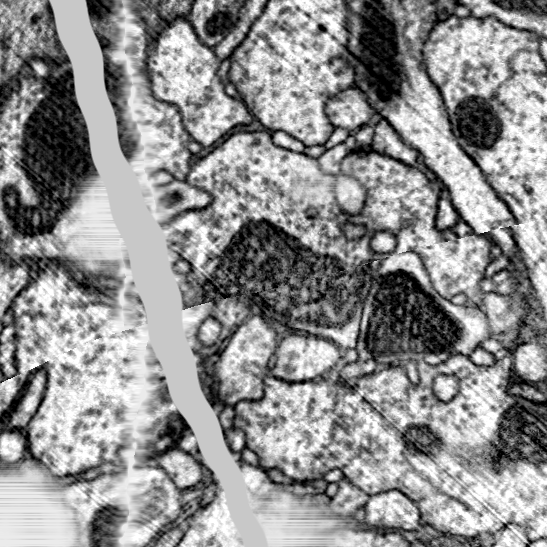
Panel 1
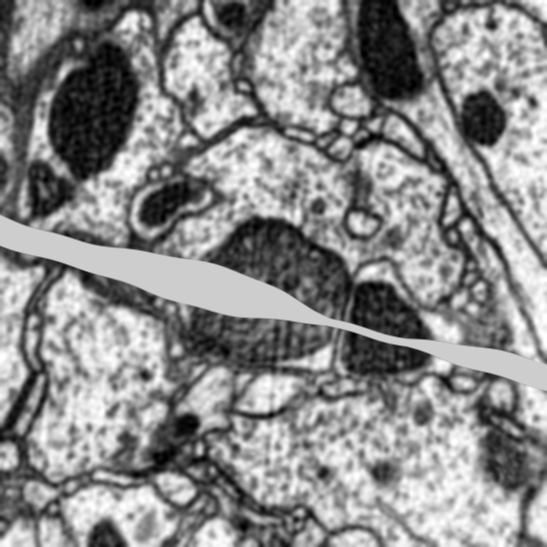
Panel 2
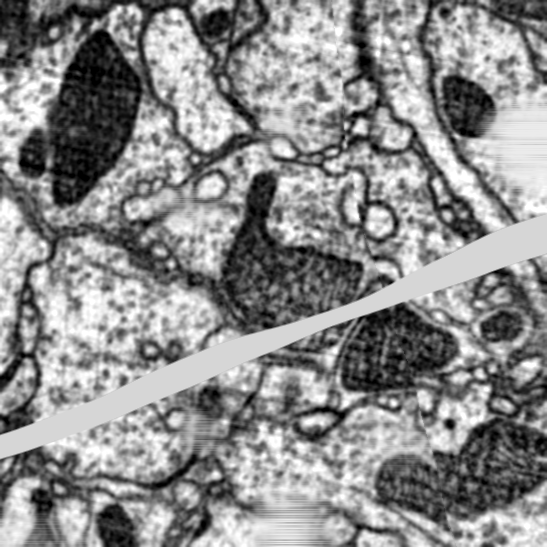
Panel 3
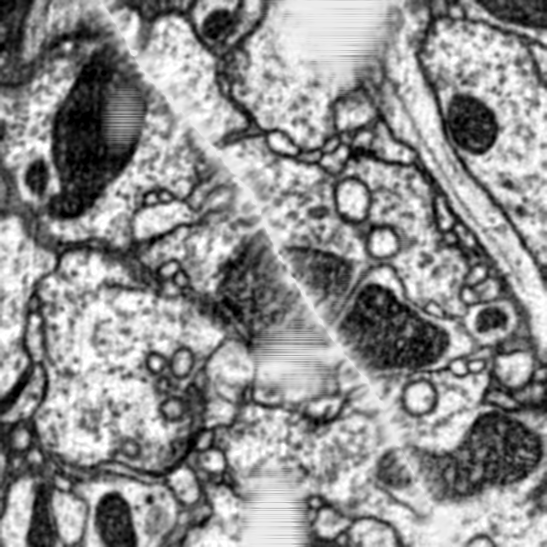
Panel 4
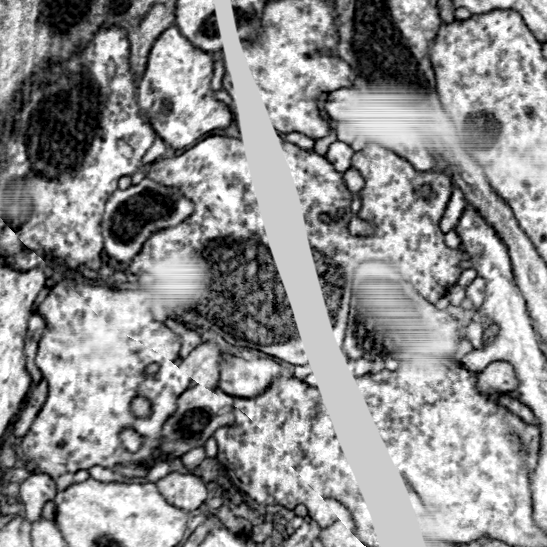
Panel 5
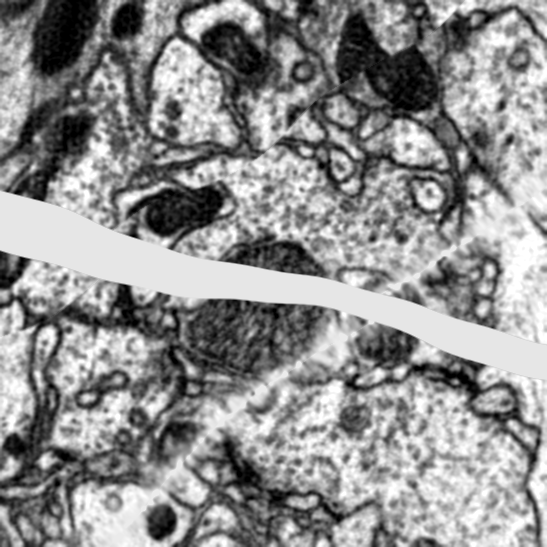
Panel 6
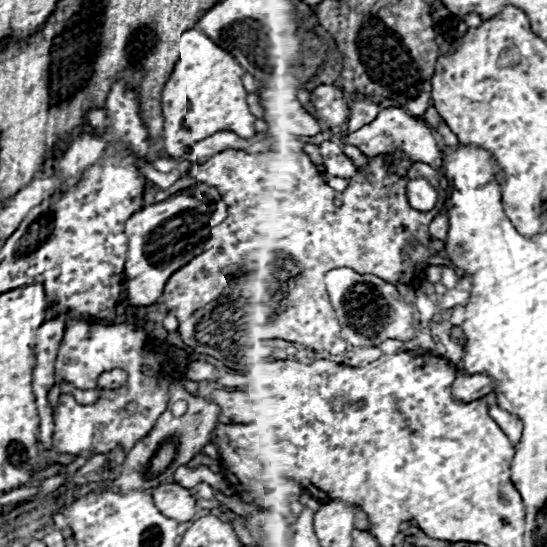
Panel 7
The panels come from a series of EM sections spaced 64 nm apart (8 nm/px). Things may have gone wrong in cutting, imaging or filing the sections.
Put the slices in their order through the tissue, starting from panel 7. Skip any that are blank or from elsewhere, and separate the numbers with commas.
7, 6, 5, 2, 1, 4, 3

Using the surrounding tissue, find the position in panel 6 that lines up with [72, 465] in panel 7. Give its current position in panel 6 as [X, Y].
[73, 461]

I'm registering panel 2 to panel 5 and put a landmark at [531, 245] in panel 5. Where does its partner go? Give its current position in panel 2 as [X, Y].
[529, 248]

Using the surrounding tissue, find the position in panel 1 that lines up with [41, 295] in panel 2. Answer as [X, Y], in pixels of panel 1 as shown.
[21, 305]

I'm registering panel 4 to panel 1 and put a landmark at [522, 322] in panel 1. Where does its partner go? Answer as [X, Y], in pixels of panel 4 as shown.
[500, 332]

